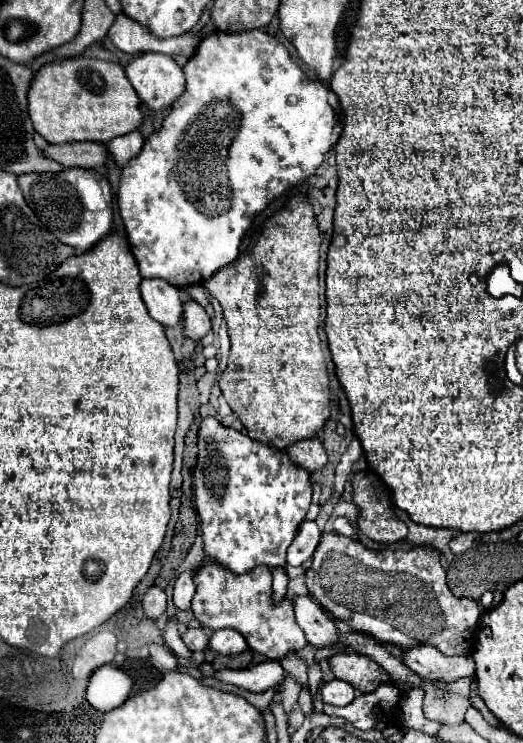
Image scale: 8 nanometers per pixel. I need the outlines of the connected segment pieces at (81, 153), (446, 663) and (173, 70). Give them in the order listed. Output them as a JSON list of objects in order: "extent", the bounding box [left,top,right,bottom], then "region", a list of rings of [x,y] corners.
[{"extent":[41,143,107,169],"region":[[[103,143],[49,145],[41,149],[41,153],[53,161],[59,161],[65,167],[83,167],[83,169],[101,167],[107,159],[107,147]]]},{"extent":[401,645,473,684],"region":[[[419,645],[419,647],[413,647],[409,651],[403,651],[401,659],[419,677],[423,677],[427,681],[446,684],[453,683],[453,681],[457,681],[461,677],[467,677],[461,671],[463,669],[461,665],[467,663],[467,661],[473,661],[471,655],[447,657],[447,655],[443,655],[439,649],[435,649],[431,645]]]},{"extent":[125,53,185,111],"region":[[[143,53],[125,71],[137,97],[151,111],[167,109],[185,91],[183,69],[175,65],[171,55]]]}]

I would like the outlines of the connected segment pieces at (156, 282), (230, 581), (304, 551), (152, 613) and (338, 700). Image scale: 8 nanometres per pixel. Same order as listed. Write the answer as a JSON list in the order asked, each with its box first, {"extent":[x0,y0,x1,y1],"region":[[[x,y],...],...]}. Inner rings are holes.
[{"extent":[139,279,183,327],"region":[[[143,279],[139,285],[141,297],[147,305],[149,315],[163,323],[165,327],[173,327],[179,323],[183,315],[183,303],[179,299],[179,289],[161,279]]]},{"extent":[193,561,307,661],"region":[[[205,561],[205,565],[199,565],[193,581],[197,587],[193,597],[193,615],[203,627],[211,631],[231,627],[247,639],[249,649],[273,661],[279,661],[291,651],[299,651],[307,645],[307,639],[293,617],[293,601],[283,599],[279,605],[275,605],[271,599],[269,567],[263,565],[251,569],[249,573],[233,575],[223,565],[217,565],[217,561]]]},{"extent":[287,521,321,567],"region":[[[305,521],[301,525],[301,529],[297,531],[297,537],[293,539],[293,543],[289,545],[289,551],[287,551],[287,563],[293,565],[293,567],[299,567],[303,565],[315,551],[317,543],[319,543],[319,537],[321,537],[321,531],[317,527],[315,521]]]},{"extent":[143,587,167,621],"region":[[[149,587],[143,595],[143,611],[149,619],[157,621],[163,613],[165,613],[165,607],[167,607],[167,595],[163,589],[159,587]]]},{"extent":[321,679,355,707],"region":[[[333,679],[327,681],[321,689],[321,699],[327,705],[335,705],[335,707],[345,707],[355,699],[355,689],[351,685],[347,685],[341,679]]]}]

